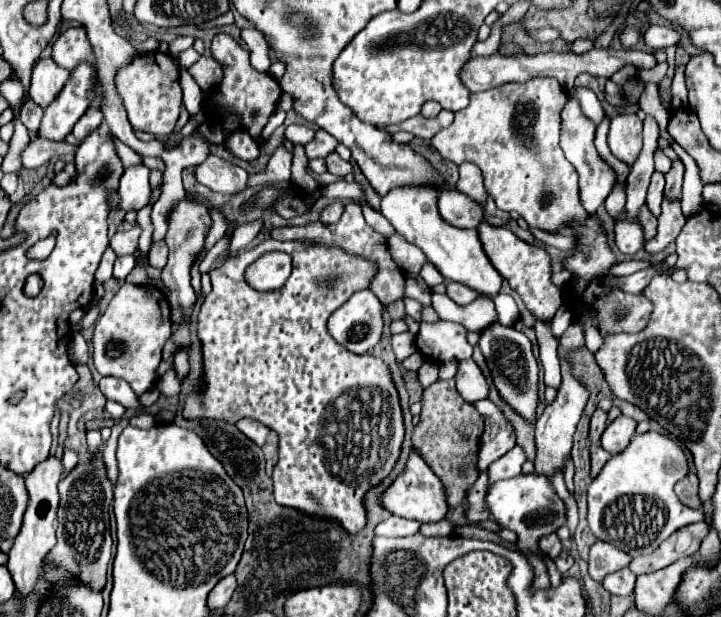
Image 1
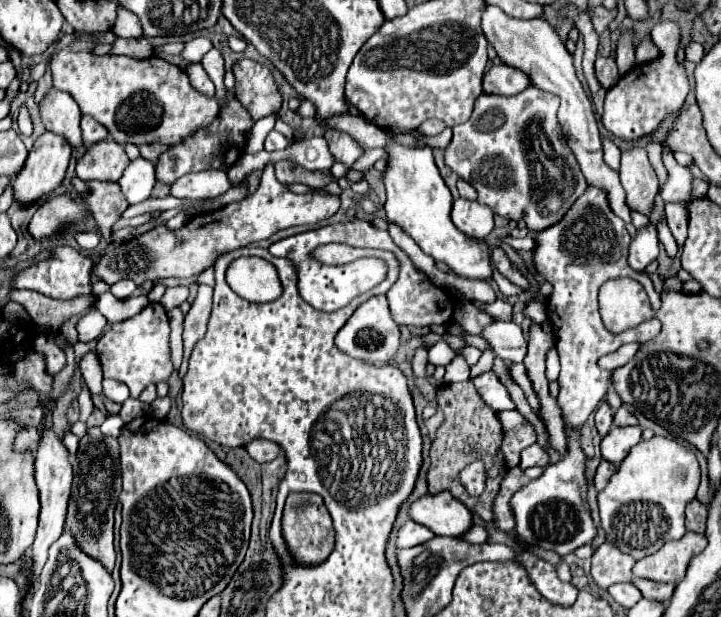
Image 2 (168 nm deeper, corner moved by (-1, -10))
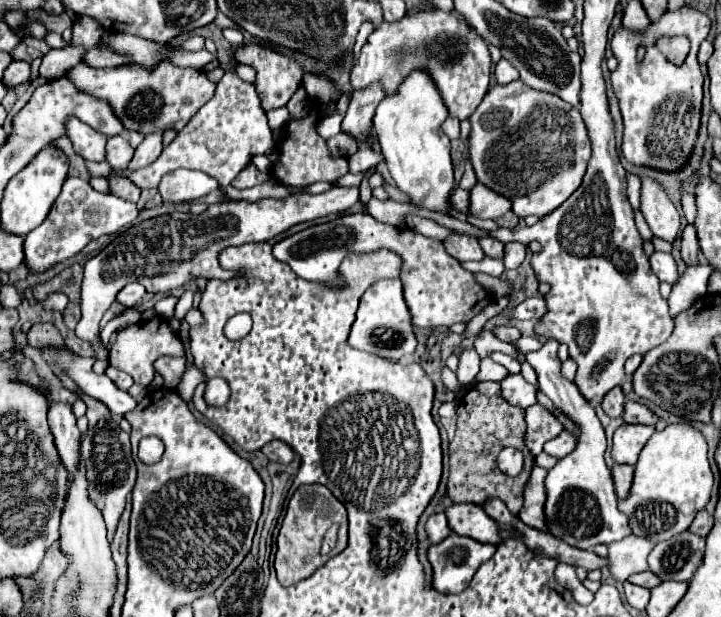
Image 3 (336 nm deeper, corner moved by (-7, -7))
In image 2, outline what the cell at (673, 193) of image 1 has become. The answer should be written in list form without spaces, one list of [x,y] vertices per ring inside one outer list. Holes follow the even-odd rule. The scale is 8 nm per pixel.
[[[681,201],[665,203],[665,217],[667,217],[669,229],[671,229],[677,245],[681,247],[681,243],[685,241],[685,235],[687,235],[687,219],[689,219],[687,203],[681,203]]]

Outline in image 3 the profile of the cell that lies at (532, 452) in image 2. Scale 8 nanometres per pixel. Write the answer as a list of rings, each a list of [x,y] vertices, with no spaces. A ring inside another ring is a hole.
[[[563,430],[557,438],[553,438],[553,440],[549,440],[545,444],[545,452],[555,456],[555,458],[563,458],[563,456],[571,454],[575,450],[575,446],[577,446],[577,436],[567,432],[567,430]]]

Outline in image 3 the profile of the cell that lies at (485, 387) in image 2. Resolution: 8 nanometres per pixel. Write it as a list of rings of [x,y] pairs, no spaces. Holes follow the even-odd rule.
[[[511,374],[507,376],[507,380],[501,382],[503,388],[503,398],[513,404],[513,406],[521,406],[521,408],[529,408],[531,404],[537,402],[537,386],[529,384],[521,374]]]

